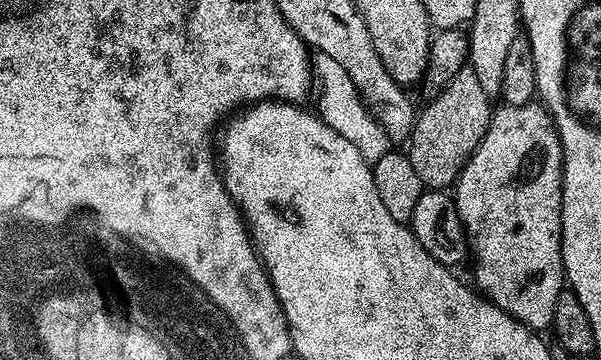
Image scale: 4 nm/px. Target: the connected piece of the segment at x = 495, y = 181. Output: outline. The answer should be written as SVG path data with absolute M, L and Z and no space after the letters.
M503 104L502 109L495 108L490 118L490 125L486 129L484 139L476 147L476 151L466 160L457 181L452 186L454 206L460 215L463 227L466 228L466 239L472 250L472 261L478 266L474 269L474 281L477 292L486 300L492 302L500 311L512 315L520 324L527 325L535 331L549 330L554 324L556 299L564 291L564 274L562 271L562 144L558 138L558 129L554 126L553 119L541 104L528 105Z

